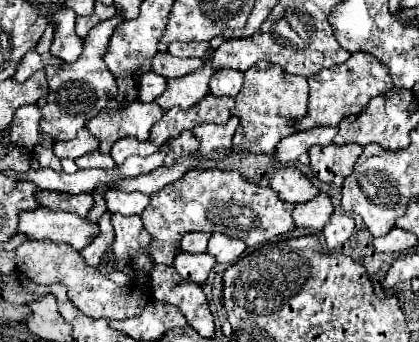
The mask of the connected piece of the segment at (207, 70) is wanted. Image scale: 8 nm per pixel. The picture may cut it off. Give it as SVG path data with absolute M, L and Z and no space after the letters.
M210 61L204 63L198 71L180 77L180 79L168 79L166 91L156 99L156 103L162 107L162 111L168 111L172 107L190 109L194 103L198 103L208 93L208 81L212 77L214 69Z

